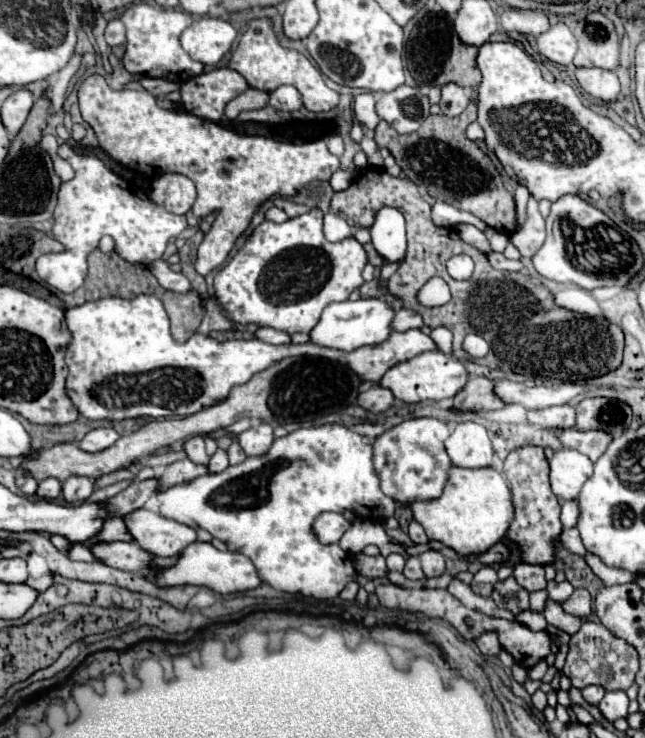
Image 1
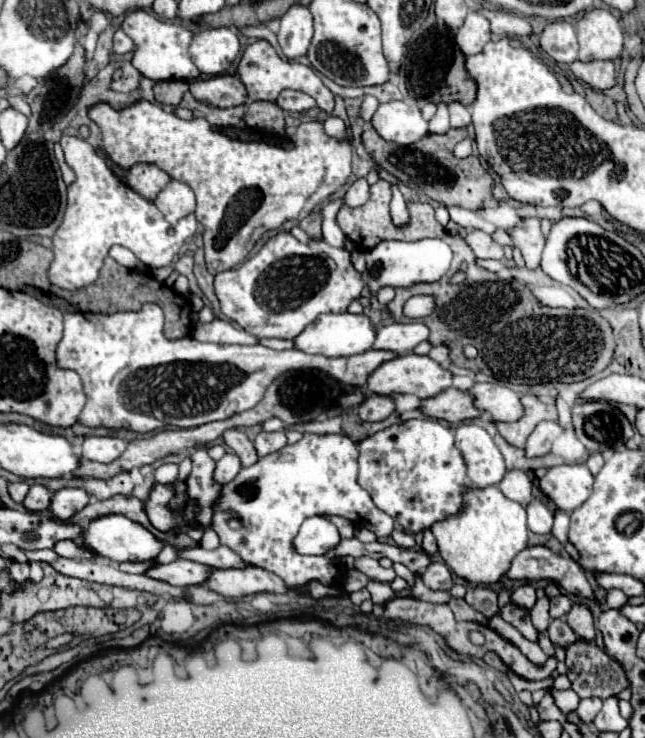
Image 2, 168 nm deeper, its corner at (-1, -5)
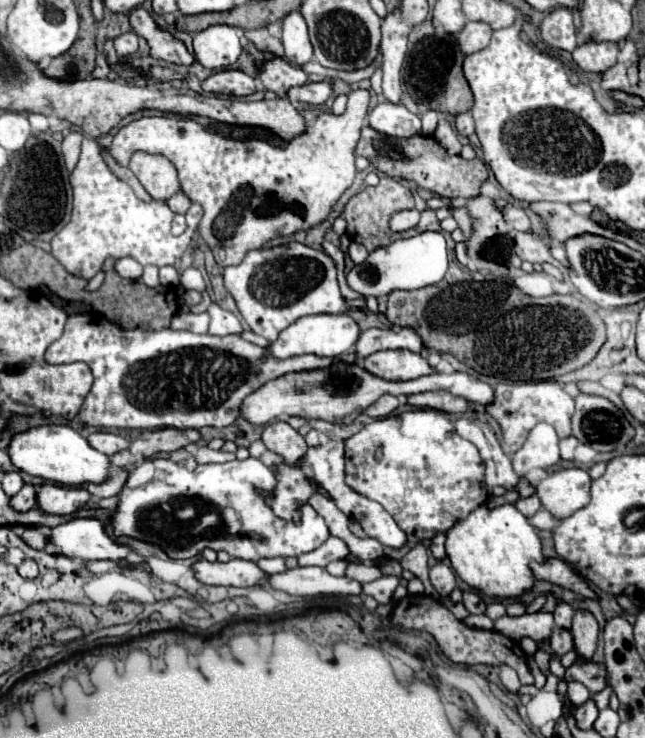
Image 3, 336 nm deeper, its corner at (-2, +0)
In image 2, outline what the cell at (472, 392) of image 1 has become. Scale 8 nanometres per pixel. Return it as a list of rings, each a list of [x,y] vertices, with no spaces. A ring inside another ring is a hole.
[[[447,388],[445,392],[441,392],[441,396],[433,396],[433,400],[423,400],[421,410],[429,418],[447,420],[451,424],[481,416],[481,410],[475,408],[473,394],[457,388]]]

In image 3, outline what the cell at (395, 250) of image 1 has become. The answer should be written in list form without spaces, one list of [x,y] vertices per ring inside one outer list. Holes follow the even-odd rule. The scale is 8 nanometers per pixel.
[[[426,231],[408,239],[398,239],[388,247],[380,247],[372,251],[364,263],[354,265],[348,271],[346,279],[350,289],[366,297],[368,295],[380,297],[396,289],[420,289],[420,287],[434,285],[442,281],[446,269],[448,269],[448,251],[446,251],[446,241],[442,233]]]

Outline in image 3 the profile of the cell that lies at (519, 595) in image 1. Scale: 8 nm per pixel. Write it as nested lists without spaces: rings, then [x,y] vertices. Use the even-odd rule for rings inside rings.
[[[540,643],[540,649],[538,649],[538,653],[536,653],[534,657],[536,657],[536,663],[538,663],[540,671],[542,671],[544,675],[550,675],[550,669],[548,669],[548,659],[550,659],[550,653],[544,649],[544,643]]]

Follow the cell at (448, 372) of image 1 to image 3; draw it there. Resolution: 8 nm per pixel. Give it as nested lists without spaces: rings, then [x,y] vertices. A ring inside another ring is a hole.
[[[386,349],[376,351],[364,359],[366,371],[390,381],[408,381],[422,375],[430,375],[432,367],[428,361],[408,349]]]

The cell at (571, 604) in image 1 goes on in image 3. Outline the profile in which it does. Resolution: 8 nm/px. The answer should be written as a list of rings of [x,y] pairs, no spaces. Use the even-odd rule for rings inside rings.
[[[576,611],[570,631],[574,637],[574,651],[578,653],[578,657],[590,661],[598,641],[598,623],[594,615],[590,611]]]

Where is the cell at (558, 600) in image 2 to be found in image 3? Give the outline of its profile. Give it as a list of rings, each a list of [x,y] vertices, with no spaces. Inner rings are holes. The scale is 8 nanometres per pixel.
[[[558,603],[556,611],[554,611],[554,623],[562,629],[570,629],[572,625],[572,617],[574,617],[574,609],[568,603]]]

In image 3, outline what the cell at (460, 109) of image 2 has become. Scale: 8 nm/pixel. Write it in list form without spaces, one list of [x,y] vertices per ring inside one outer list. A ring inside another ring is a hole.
[[[470,111],[456,115],[456,131],[458,131],[462,137],[470,137],[470,135],[474,133],[474,121],[472,121]]]

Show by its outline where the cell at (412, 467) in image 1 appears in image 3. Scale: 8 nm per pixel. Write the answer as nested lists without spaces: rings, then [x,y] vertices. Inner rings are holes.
[[[416,409],[372,421],[344,441],[344,461],[346,485],[356,493],[378,501],[394,517],[398,527],[418,541],[430,541],[438,533],[448,533],[458,521],[466,519],[470,511],[486,503],[490,497],[484,483],[484,463],[476,445],[462,439],[446,413],[436,409]]]

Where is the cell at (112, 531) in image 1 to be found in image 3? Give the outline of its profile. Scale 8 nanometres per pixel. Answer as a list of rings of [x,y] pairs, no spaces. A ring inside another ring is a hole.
[[[26,527],[26,529],[20,533],[20,537],[22,537],[24,543],[30,545],[32,549],[46,549],[46,545],[48,545],[48,533],[40,533],[40,531],[36,531],[34,527]]]

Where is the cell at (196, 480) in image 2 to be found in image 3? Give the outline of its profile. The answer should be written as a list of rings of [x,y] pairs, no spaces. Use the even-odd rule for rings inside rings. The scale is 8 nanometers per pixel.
[[[248,457],[246,461],[230,461],[220,465],[198,465],[196,471],[188,471],[184,465],[172,459],[148,459],[128,473],[128,479],[118,495],[118,505],[110,519],[116,537],[132,537],[164,549],[170,559],[190,559],[200,555],[206,547],[226,551],[230,557],[244,561],[260,561],[264,557],[290,557],[318,549],[328,537],[324,519],[304,503],[300,507],[300,523],[276,517],[272,507],[266,505],[264,493],[272,495],[278,479],[260,459]]]

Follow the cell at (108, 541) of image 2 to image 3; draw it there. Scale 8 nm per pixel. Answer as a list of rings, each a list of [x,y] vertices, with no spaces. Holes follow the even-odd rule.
[[[74,519],[52,529],[48,541],[60,549],[60,555],[70,559],[124,559],[130,549],[114,543],[106,533],[104,525],[96,519]]]

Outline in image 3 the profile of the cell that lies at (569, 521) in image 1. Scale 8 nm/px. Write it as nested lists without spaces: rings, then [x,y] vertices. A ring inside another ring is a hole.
[[[540,509],[536,515],[528,517],[528,523],[536,529],[546,529],[546,531],[552,531],[554,525],[556,525],[556,519],[546,511],[546,509]]]

